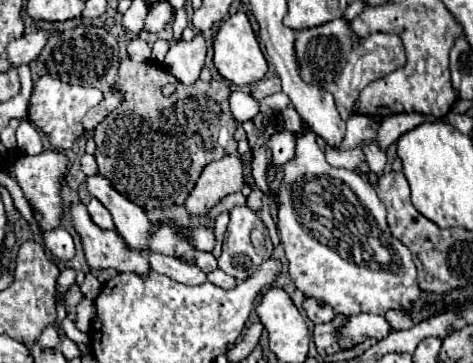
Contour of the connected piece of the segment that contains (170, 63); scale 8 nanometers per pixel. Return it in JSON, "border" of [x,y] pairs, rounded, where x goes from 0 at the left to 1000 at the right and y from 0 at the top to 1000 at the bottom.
{"border":[[[412,96],[408,113],[400,118],[366,118],[362,135],[349,152],[349,190],[366,201],[383,229],[400,234],[412,229],[425,207],[425,190],[433,179],[433,152],[438,152],[438,118],[429,96]]]}

